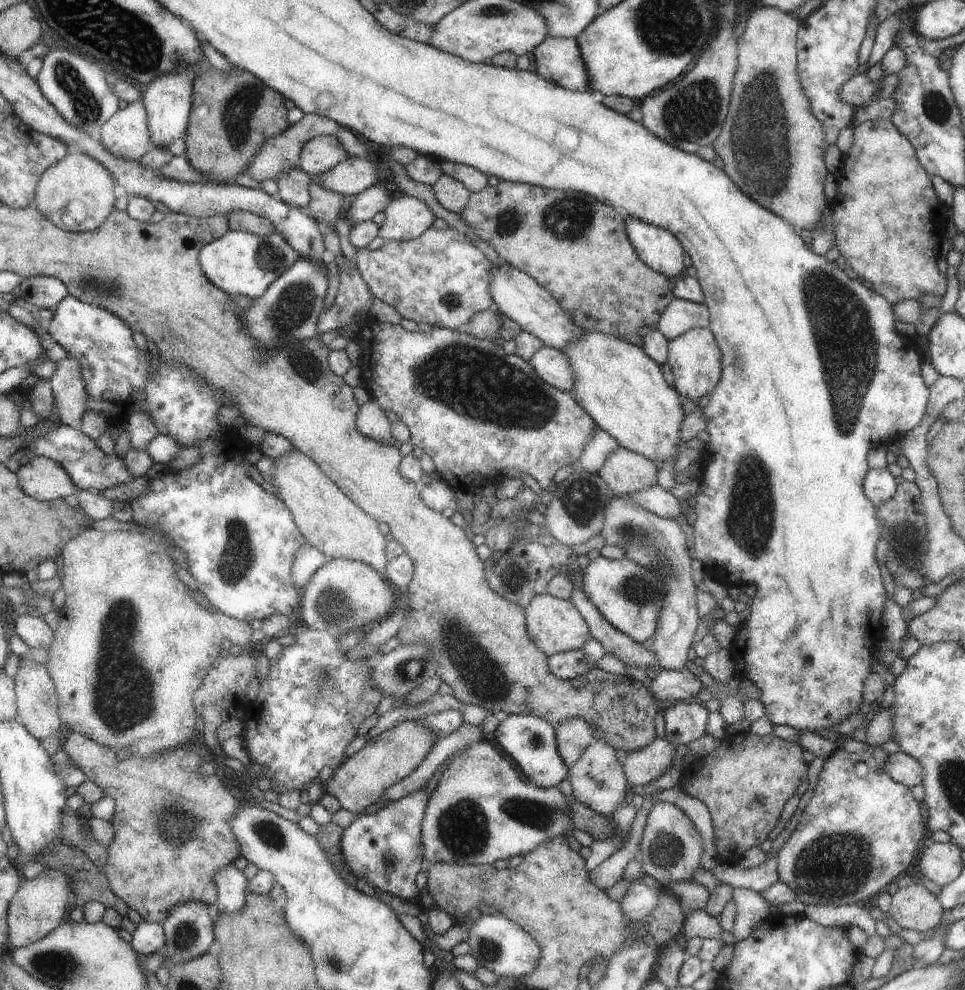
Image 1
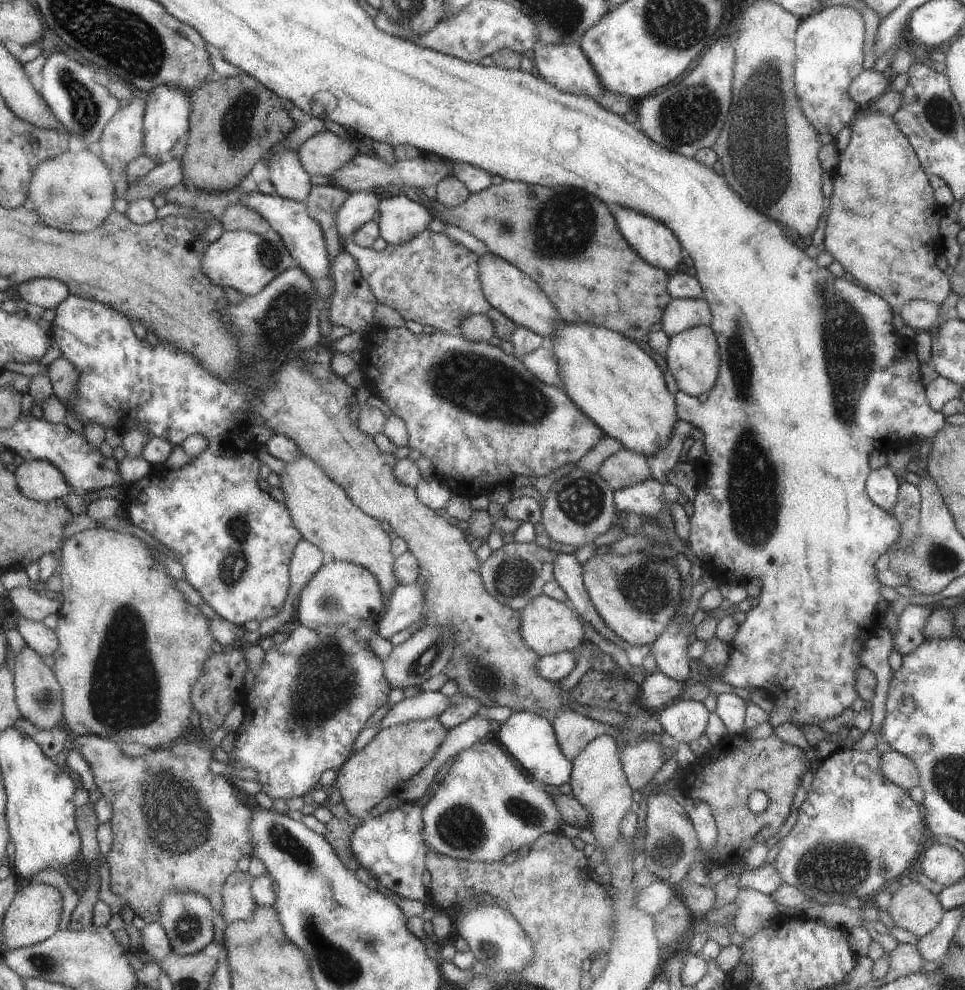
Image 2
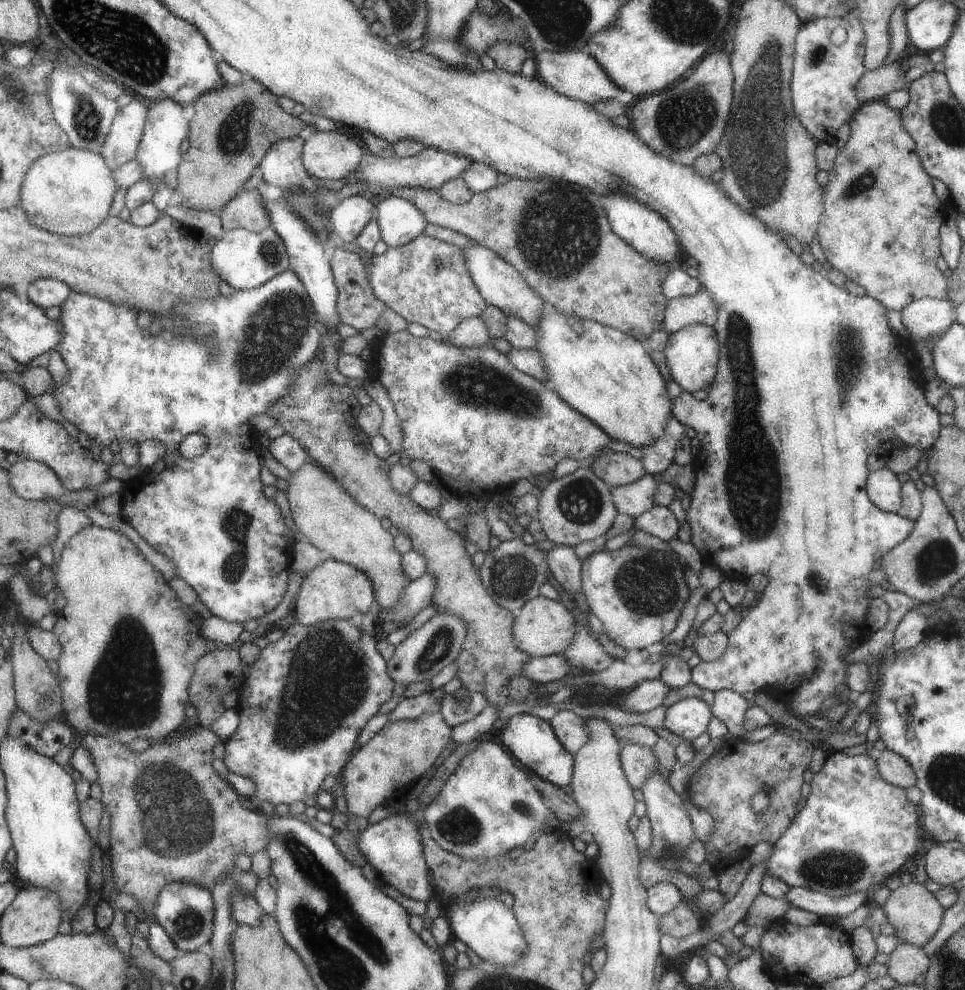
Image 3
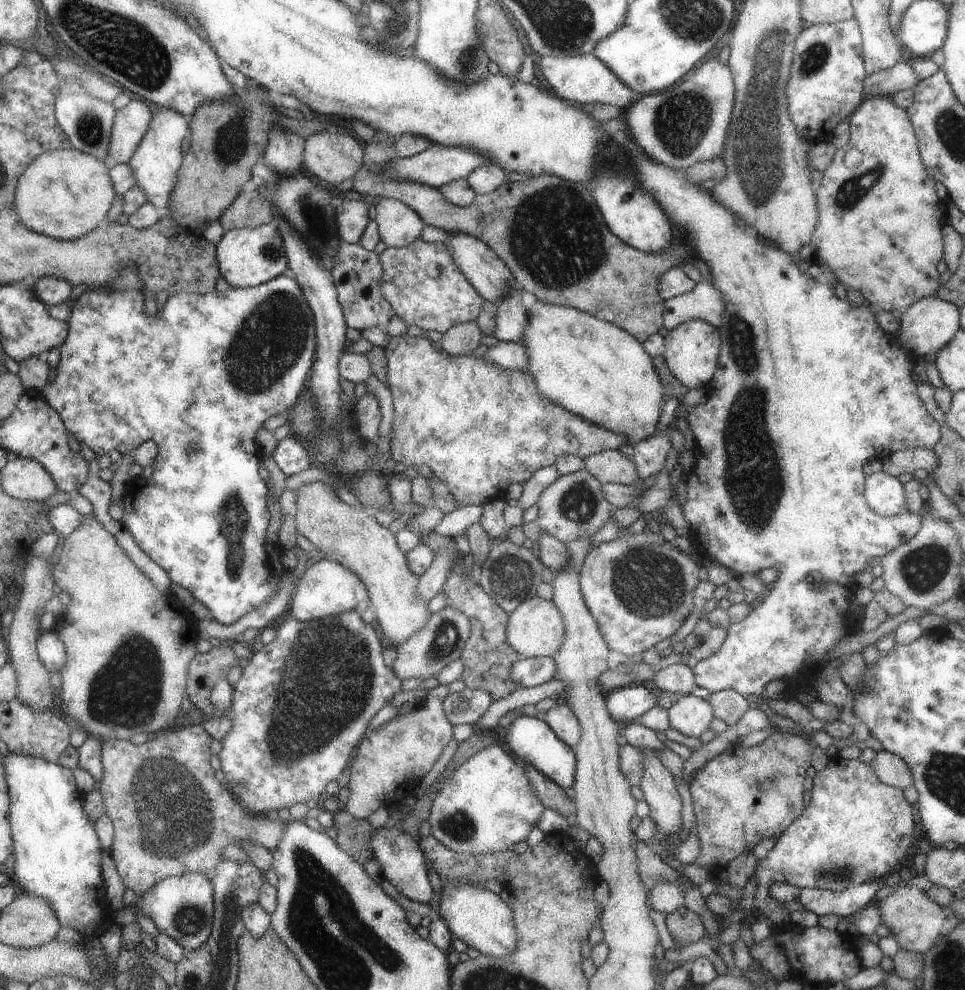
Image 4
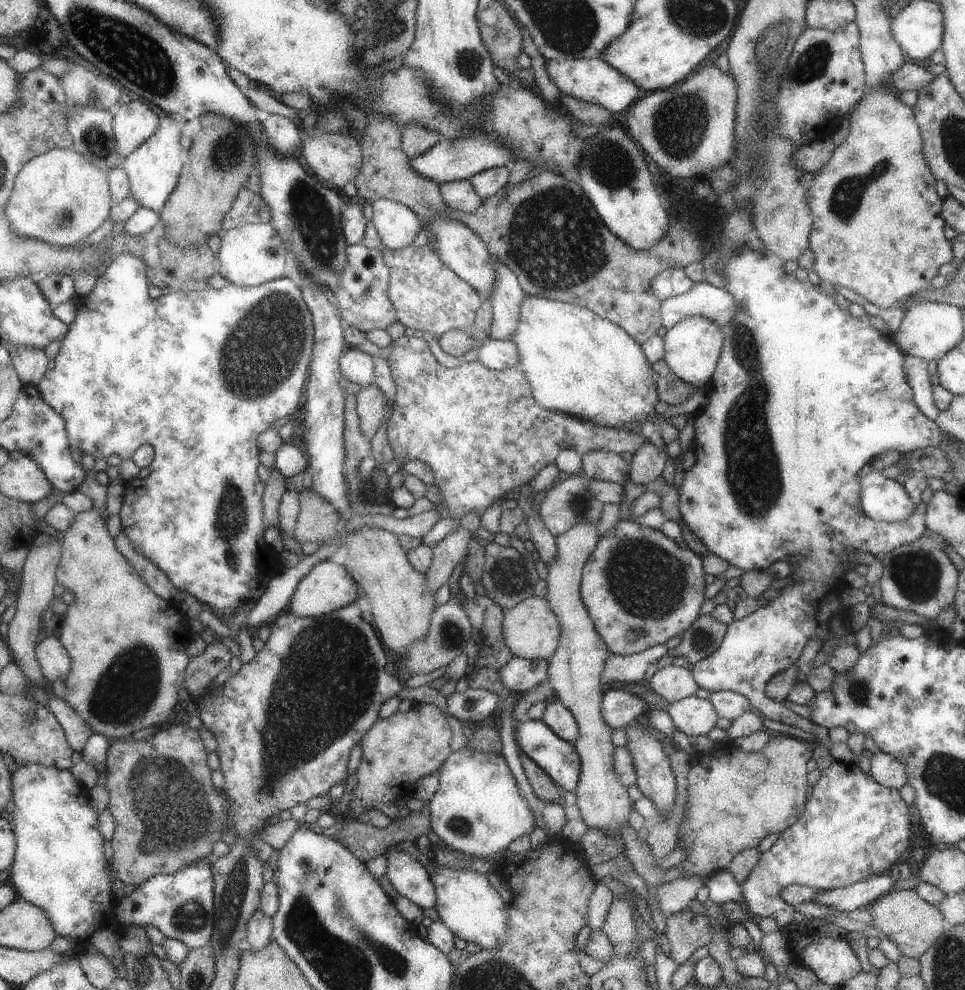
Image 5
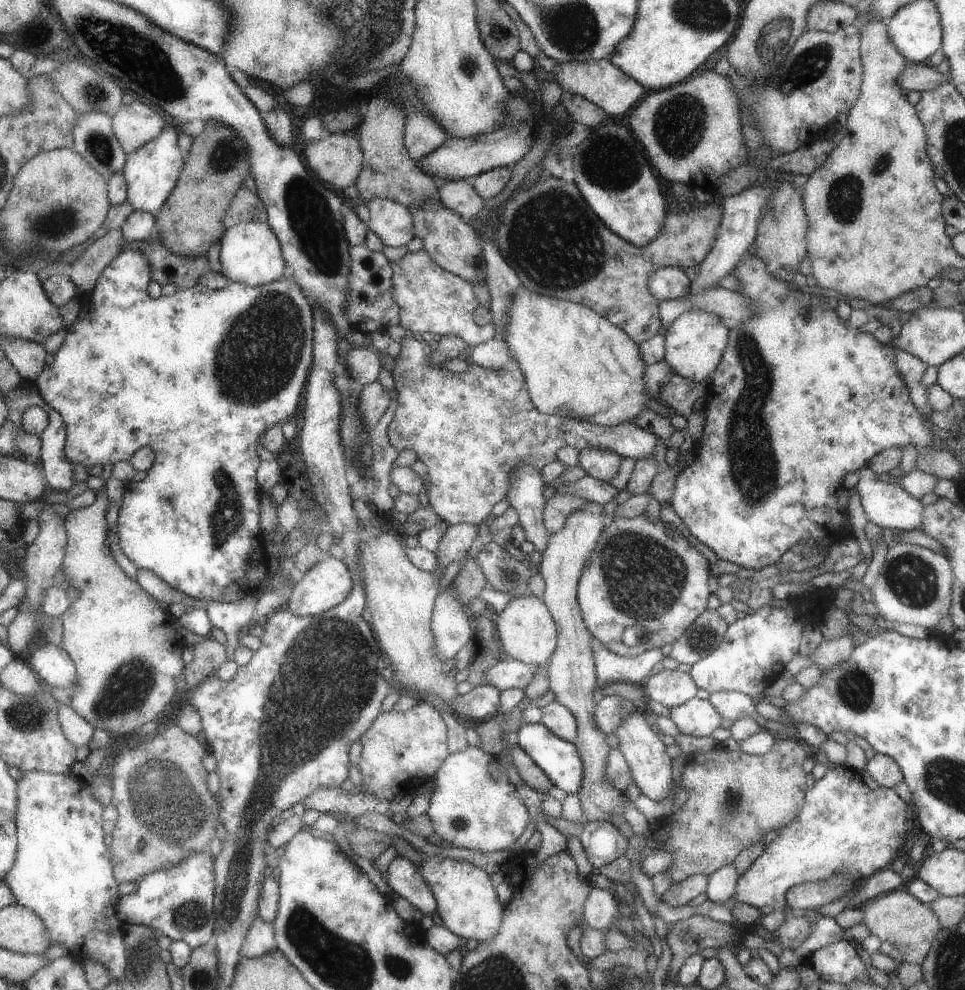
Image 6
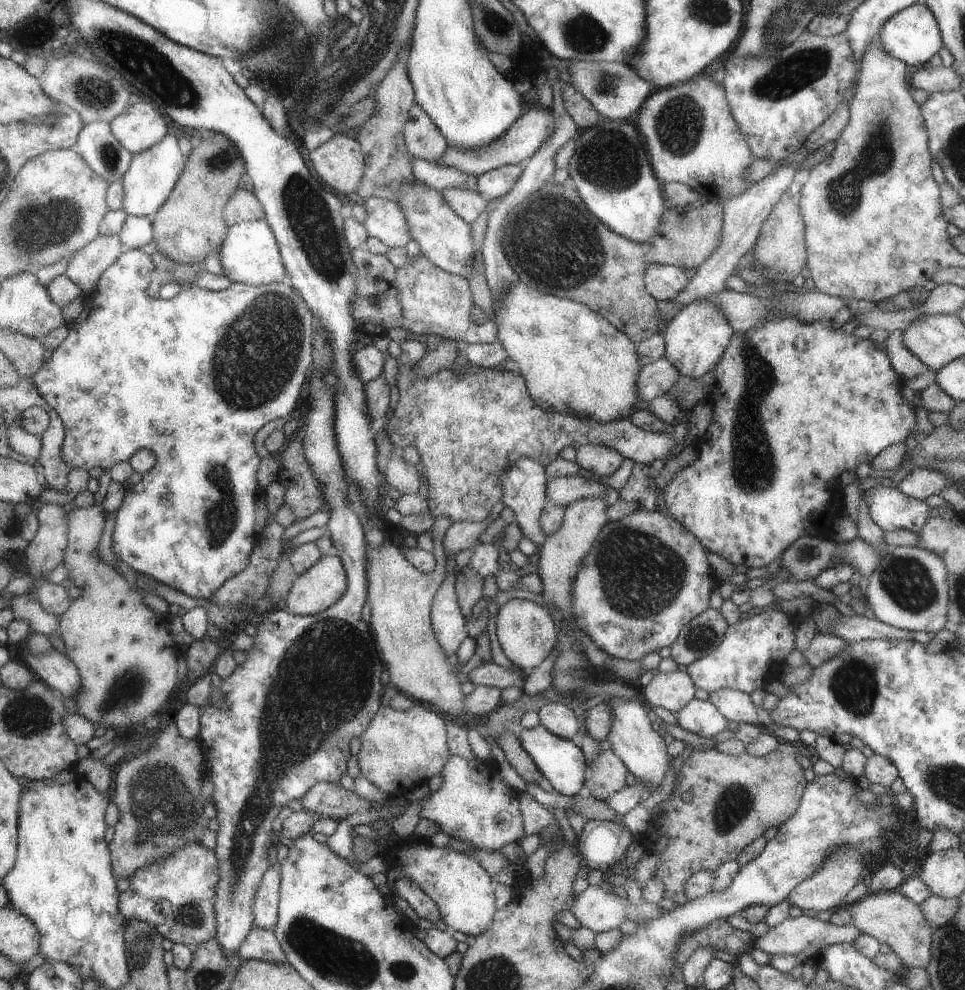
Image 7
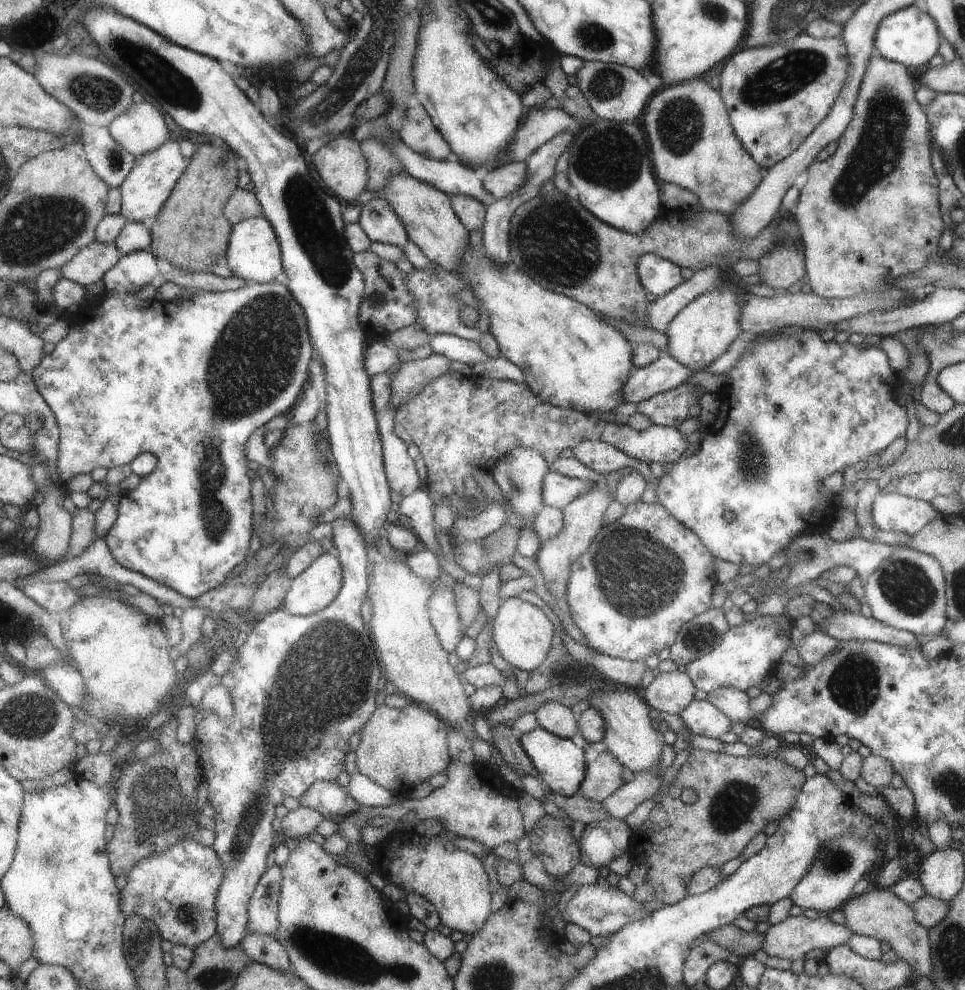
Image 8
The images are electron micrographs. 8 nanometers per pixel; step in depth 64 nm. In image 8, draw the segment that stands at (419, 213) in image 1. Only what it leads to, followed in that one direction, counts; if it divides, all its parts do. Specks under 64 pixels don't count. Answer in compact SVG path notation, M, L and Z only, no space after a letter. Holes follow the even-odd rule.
M375 196L361 206L358 220L361 228L369 235L372 242L387 243L405 248L409 244L409 234L403 220L394 212L393 206L382 196Z

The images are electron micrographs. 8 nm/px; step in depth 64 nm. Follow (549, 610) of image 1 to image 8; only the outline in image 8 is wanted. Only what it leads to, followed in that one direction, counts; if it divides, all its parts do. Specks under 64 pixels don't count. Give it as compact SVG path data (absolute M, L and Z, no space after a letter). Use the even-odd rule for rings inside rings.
M516 597L499 602L495 616L491 618L491 638L499 658L520 678L540 666L549 652L553 628L551 622L537 606Z

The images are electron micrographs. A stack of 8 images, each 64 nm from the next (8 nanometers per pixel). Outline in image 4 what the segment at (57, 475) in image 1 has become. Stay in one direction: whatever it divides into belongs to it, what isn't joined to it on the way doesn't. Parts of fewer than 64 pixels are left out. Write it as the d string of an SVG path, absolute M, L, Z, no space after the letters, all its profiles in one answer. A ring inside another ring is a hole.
M17 456L3 468L3 488L9 495L27 501L45 501L59 490L44 466L33 459Z

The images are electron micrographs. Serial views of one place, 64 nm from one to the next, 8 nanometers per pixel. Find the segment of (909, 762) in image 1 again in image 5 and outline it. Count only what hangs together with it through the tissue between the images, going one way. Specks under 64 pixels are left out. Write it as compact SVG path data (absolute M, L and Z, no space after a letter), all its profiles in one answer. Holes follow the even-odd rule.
M887 753L872 754L868 774L881 786L898 789L907 785L907 776L901 762Z

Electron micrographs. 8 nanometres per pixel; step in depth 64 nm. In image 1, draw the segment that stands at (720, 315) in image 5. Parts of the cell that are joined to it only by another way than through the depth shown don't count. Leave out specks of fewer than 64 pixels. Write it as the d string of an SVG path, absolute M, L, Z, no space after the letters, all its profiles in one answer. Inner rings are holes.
M673 297L665 306L654 328L665 340L673 340L692 328L707 328L709 315L704 303L697 304Z

